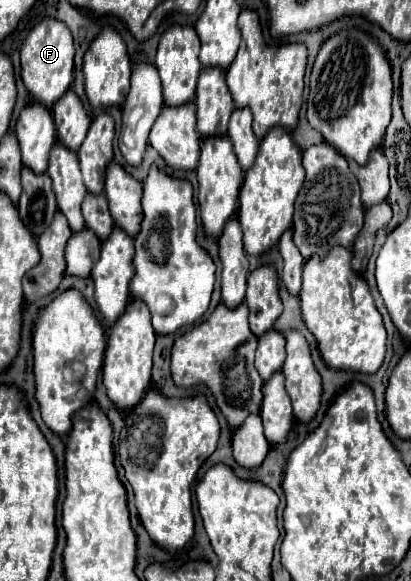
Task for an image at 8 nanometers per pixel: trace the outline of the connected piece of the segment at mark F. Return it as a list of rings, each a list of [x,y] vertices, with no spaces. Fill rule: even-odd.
[[[45,18],[27,34],[21,46],[21,78],[29,94],[43,106],[51,108],[51,104],[69,90],[73,82],[73,54],[73,36],[61,20]]]

